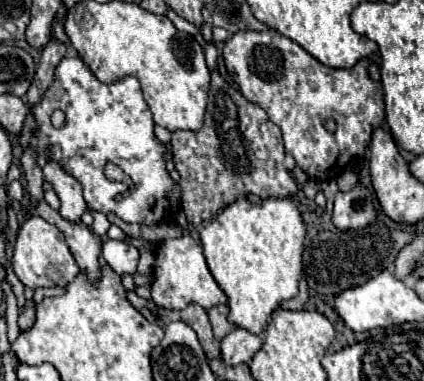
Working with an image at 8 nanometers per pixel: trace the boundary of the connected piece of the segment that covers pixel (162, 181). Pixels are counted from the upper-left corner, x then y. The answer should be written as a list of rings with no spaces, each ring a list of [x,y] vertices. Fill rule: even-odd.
[[[69,55],[57,65],[51,91],[47,91],[43,101],[29,113],[19,137],[21,145],[35,145],[39,153],[49,147],[49,157],[59,161],[81,181],[89,207],[101,213],[115,213],[127,223],[151,227],[163,219],[171,219],[179,229],[187,229],[189,221],[181,207],[181,187],[165,169],[165,145],[155,139],[153,127],[153,115],[145,105],[141,85],[135,77],[105,85],[91,73],[81,57]],[[55,109],[67,115],[67,123],[61,129],[51,125],[51,113]],[[31,129],[35,129],[35,137],[31,137]],[[107,161],[119,165],[135,183],[135,189],[123,201],[115,201],[115,195],[127,187],[105,177],[103,167]]]

